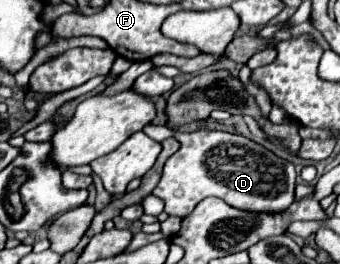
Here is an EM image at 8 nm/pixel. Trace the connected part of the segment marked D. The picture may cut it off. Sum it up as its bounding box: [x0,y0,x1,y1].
[144,124,297,216]

